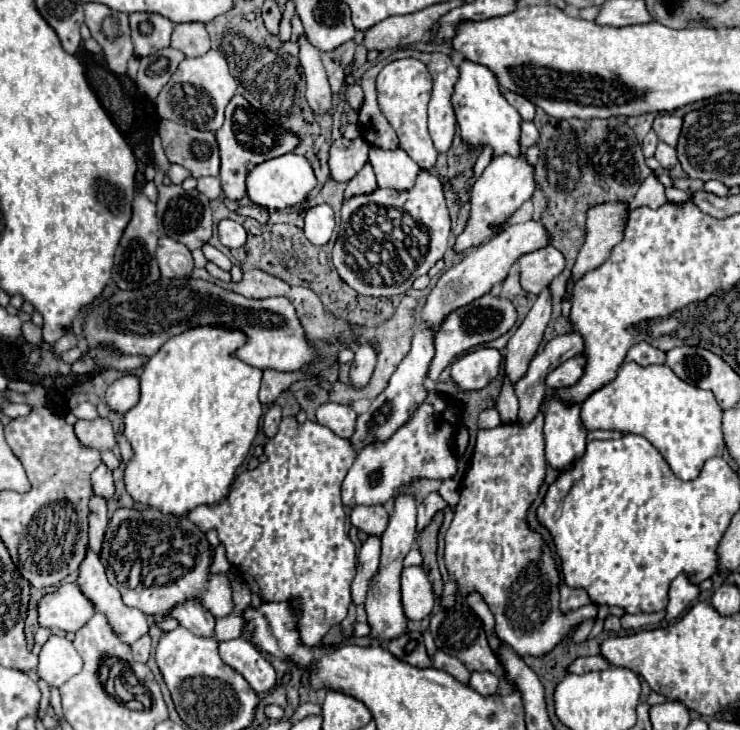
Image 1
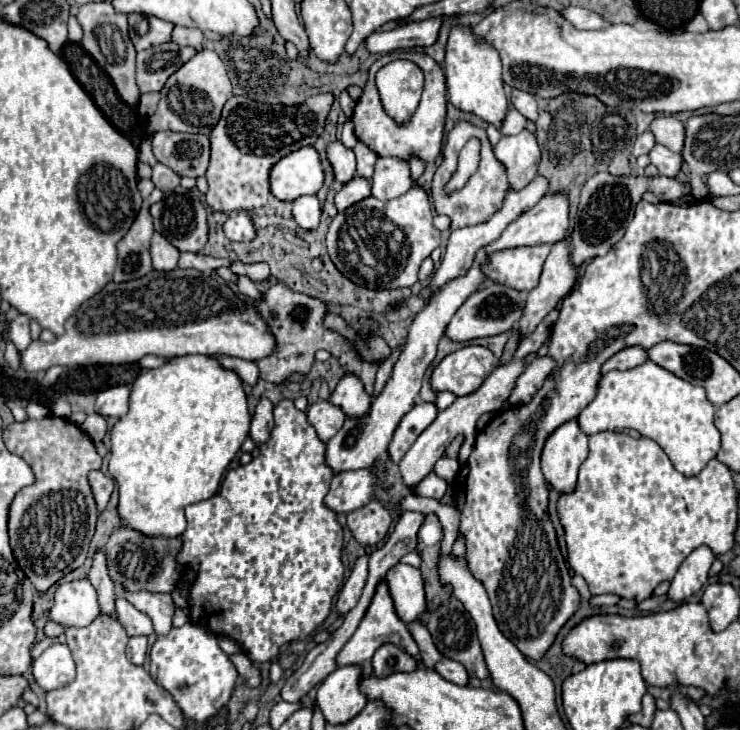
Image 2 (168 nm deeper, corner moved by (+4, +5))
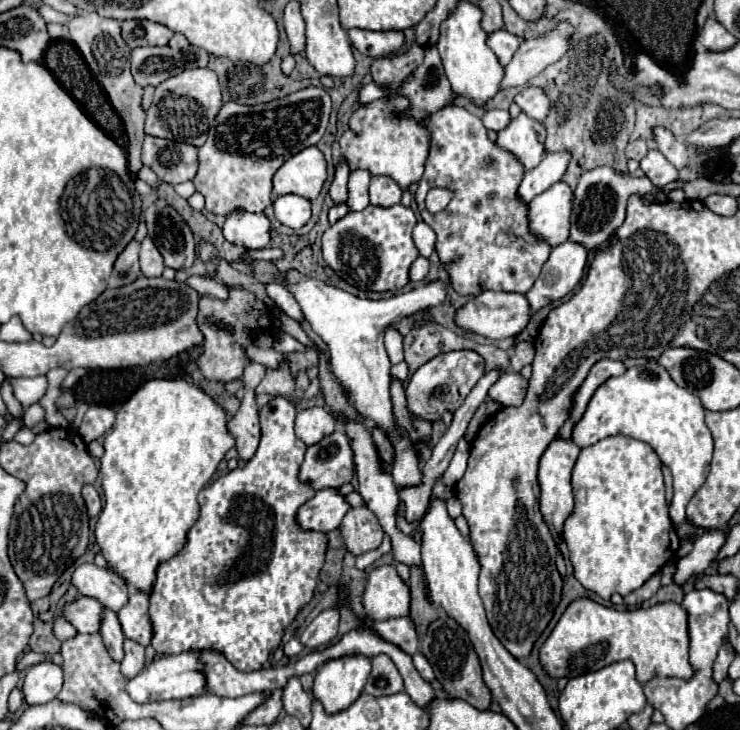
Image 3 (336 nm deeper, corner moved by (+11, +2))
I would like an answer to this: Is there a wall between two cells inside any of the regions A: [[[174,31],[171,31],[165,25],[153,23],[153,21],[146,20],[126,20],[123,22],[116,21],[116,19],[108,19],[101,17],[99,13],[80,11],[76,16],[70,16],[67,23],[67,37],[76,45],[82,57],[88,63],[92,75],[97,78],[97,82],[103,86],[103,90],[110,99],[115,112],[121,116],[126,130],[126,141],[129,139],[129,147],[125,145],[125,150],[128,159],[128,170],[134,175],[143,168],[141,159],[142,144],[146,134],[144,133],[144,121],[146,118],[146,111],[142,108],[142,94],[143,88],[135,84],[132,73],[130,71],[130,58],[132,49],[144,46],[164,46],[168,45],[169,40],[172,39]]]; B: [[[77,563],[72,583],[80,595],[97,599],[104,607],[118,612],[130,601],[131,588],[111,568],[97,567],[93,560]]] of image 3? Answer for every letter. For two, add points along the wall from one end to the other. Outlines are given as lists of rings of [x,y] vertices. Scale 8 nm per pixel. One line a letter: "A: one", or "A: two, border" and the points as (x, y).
A: two, border (120, 22), (122, 39), (132, 48)
B: one

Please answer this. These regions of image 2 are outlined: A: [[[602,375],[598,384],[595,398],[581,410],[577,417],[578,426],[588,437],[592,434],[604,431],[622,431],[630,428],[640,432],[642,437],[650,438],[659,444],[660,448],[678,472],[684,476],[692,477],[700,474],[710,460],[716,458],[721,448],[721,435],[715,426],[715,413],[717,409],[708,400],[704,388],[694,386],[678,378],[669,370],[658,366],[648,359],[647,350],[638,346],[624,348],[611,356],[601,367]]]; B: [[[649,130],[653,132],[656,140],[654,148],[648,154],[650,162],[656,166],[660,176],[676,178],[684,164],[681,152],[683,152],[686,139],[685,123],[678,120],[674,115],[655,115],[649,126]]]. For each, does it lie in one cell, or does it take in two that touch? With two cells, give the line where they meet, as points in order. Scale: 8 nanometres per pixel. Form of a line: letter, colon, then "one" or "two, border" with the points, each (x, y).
A: two, border (649, 359), (628, 369), (611, 369), (602, 376)
B: two, border (656, 143), (662, 143), (672, 151), (680, 154)

